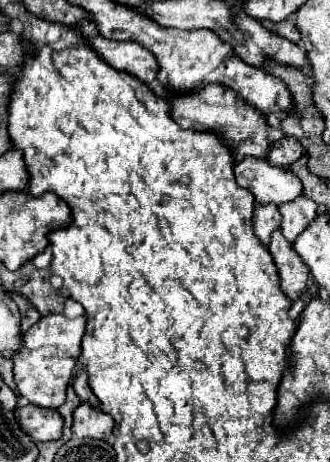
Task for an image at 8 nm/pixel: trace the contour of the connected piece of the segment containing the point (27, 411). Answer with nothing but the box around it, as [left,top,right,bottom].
[16,405,64,441]

